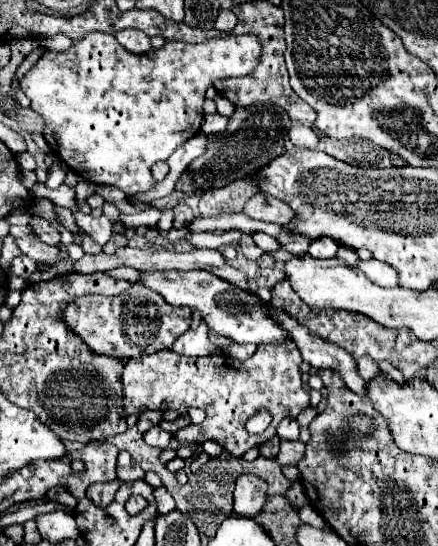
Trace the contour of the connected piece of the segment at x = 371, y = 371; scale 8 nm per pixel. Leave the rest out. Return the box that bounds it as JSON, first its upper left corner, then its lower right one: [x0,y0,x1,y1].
[356,355,383,381]

